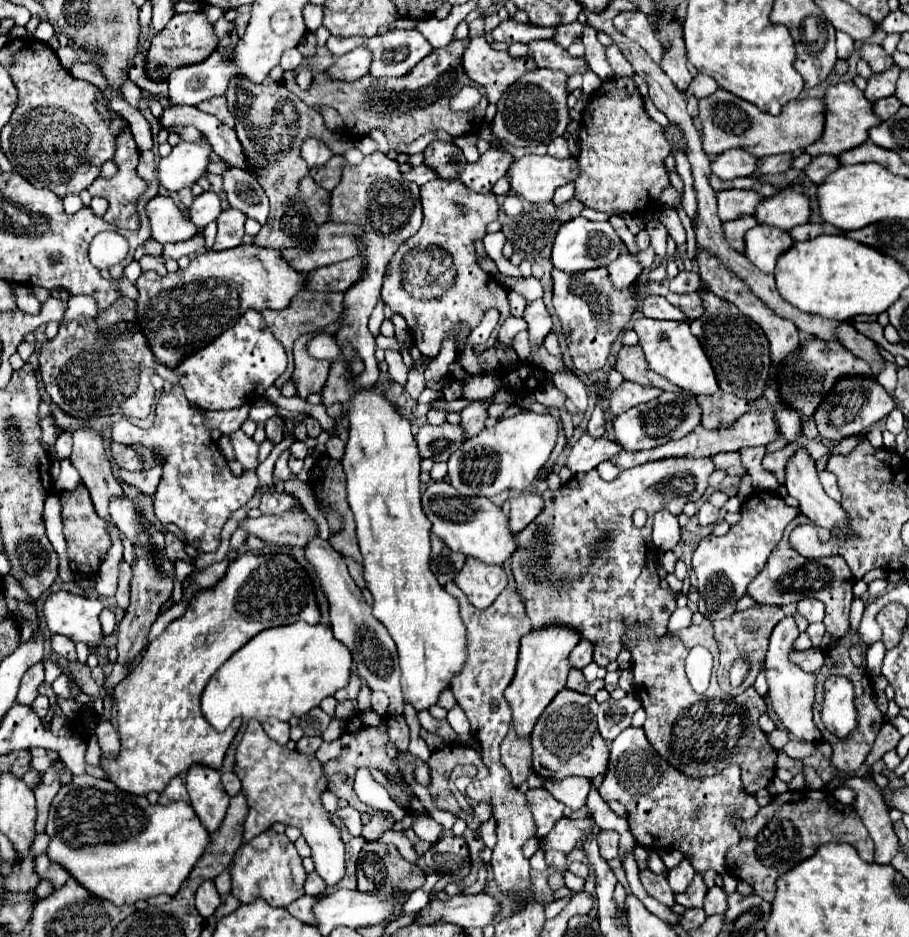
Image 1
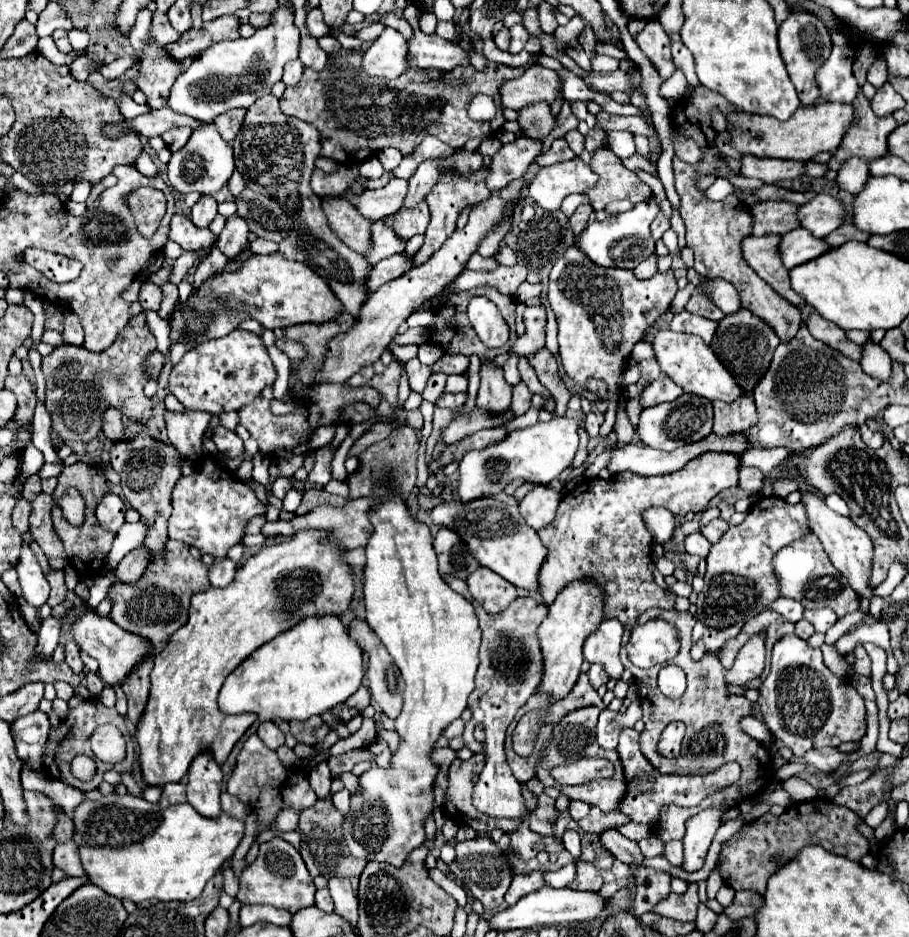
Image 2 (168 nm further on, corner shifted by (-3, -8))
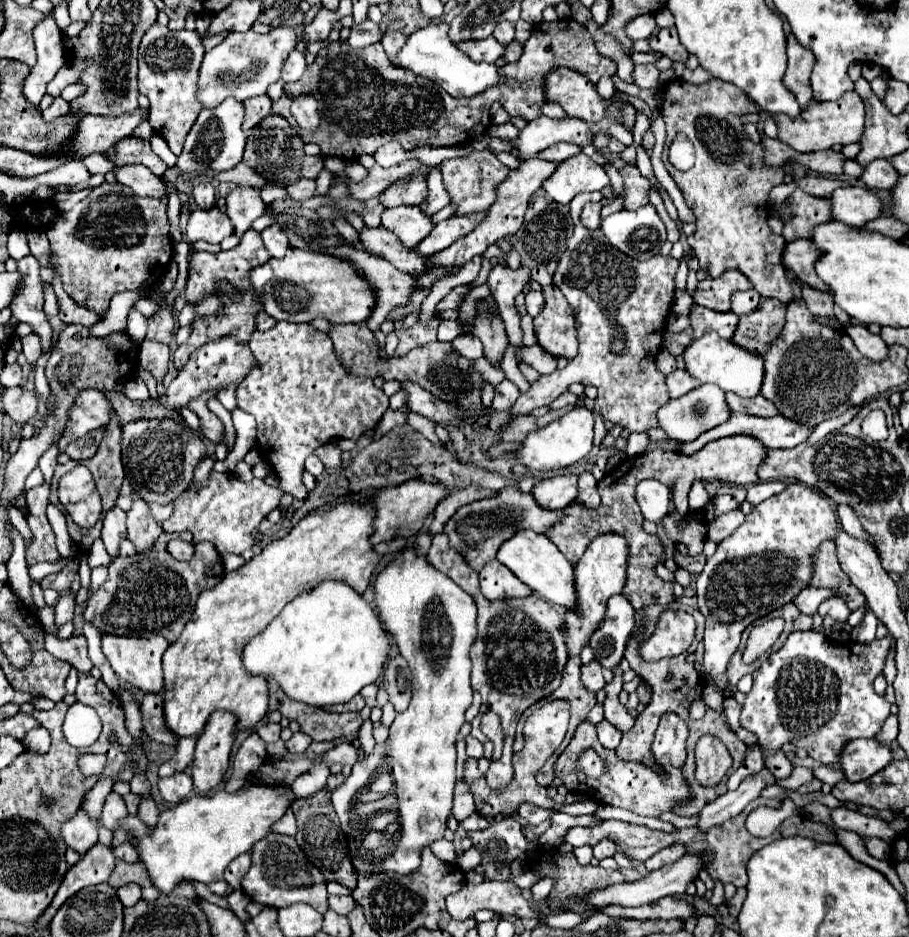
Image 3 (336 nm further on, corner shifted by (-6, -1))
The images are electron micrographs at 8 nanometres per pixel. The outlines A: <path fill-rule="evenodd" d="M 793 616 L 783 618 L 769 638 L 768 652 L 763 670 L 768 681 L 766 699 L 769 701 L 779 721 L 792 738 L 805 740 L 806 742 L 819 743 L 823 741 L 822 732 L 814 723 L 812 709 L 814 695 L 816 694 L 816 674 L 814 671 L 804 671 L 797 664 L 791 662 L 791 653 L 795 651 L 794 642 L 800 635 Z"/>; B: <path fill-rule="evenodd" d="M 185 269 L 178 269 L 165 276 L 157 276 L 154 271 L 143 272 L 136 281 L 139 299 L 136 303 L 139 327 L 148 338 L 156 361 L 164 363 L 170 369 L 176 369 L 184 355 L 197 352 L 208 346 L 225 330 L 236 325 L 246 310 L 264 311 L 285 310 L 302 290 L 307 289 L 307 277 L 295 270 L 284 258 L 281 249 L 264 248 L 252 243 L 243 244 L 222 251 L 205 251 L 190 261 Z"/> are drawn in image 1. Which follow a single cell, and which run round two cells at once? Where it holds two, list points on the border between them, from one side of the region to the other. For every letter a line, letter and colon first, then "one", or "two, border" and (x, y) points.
A: one
B: one

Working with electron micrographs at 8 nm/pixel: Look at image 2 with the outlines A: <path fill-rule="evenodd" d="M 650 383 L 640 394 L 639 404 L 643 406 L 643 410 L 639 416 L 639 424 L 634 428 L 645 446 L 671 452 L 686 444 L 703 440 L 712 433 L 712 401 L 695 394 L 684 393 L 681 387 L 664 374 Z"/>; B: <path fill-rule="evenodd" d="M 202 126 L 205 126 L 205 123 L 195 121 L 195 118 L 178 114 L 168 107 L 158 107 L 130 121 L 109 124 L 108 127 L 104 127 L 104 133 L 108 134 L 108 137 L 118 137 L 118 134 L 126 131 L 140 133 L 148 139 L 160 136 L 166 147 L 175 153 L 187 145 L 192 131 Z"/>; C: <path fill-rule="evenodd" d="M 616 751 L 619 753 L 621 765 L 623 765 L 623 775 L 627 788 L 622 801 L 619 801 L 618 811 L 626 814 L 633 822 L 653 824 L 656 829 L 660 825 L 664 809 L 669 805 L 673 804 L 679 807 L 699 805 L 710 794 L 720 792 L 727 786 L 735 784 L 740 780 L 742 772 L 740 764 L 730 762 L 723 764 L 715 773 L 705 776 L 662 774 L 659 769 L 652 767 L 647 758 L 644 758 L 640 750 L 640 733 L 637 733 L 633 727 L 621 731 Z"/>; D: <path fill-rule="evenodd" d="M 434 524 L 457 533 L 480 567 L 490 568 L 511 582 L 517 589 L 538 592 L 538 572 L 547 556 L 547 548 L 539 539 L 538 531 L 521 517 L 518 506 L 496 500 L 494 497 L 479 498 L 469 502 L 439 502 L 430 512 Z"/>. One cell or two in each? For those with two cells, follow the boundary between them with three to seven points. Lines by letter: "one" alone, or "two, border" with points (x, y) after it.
A: two, border (684, 393), (671, 401), (656, 403), (643, 408)
B: two, border (192, 130), (188, 126), (175, 126), (160, 136)
C: one
D: one

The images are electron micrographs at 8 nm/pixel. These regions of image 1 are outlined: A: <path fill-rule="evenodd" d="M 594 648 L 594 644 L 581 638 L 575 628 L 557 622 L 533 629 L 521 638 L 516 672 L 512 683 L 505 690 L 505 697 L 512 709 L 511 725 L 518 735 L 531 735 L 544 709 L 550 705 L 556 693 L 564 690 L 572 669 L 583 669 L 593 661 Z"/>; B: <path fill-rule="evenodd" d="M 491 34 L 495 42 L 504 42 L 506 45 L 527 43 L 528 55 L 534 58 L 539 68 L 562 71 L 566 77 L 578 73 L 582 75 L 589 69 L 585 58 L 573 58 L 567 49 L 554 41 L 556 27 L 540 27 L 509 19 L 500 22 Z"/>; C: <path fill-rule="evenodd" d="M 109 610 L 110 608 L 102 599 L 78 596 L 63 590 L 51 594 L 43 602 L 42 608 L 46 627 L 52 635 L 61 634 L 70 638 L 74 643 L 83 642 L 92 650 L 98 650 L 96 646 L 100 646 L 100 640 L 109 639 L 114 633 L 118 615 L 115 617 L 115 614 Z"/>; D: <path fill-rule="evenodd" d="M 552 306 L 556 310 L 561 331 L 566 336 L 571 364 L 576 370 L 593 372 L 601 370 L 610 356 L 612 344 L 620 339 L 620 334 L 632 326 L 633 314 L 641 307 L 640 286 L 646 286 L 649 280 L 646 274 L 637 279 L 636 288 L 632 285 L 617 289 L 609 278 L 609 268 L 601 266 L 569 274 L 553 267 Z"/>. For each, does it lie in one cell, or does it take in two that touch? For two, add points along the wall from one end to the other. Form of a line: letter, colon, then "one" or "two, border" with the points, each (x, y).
A: two, border (581, 638), (568, 656), (568, 660), (573, 667)
B: two, border (553, 39), (540, 38), (526, 42)
C: two, border (106, 606), (99, 613), (98, 617), (99, 627), (105, 638)
D: one

